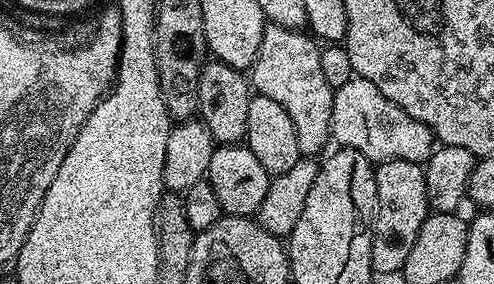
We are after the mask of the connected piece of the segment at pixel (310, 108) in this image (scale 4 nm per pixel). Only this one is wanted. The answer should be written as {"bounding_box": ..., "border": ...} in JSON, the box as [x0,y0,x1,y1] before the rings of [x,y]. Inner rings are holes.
{"bounding_box":[251,24,334,156],"border":[[[269,24],[265,27],[263,44],[259,44],[257,59],[251,67],[252,89],[276,100],[287,111],[287,116],[291,116],[291,124],[295,124],[295,136],[299,140],[299,152],[303,156],[317,156],[331,142],[329,129],[334,87],[329,86],[323,76],[323,67],[319,64],[321,51],[322,47],[304,29],[288,30]]]}

